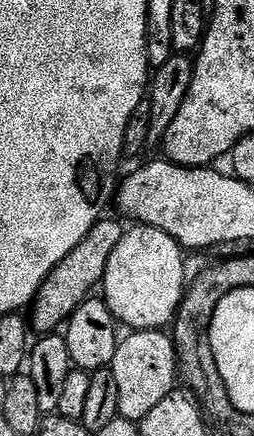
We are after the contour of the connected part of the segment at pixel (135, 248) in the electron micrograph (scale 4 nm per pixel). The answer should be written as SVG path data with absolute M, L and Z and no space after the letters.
M135 224L130 228L123 232L116 251L112 251L112 259L108 259L100 289L106 292L104 300L110 312L123 326L131 325L129 328L134 331L162 331L173 322L188 285L186 265L182 262L184 250L156 227Z

